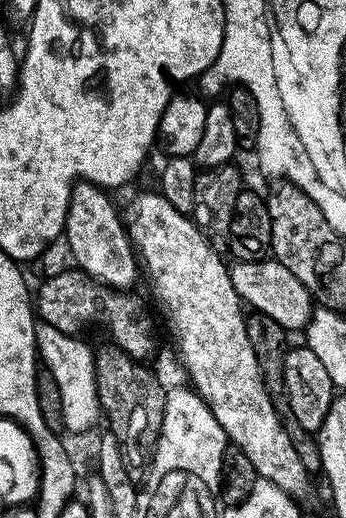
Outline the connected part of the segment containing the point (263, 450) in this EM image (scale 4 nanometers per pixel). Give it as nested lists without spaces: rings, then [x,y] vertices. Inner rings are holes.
[[[156,190],[135,196],[123,215],[128,220],[129,238],[143,260],[144,274],[145,271],[149,274],[154,293],[165,302],[177,351],[185,362],[186,373],[193,381],[192,390],[209,406],[215,421],[219,421],[226,440],[247,455],[260,478],[279,485],[279,489],[283,489],[283,493],[291,498],[304,501],[313,491],[313,483],[309,480],[312,479],[311,473],[305,468],[303,461],[299,461],[299,453],[295,453],[295,445],[291,445],[291,437],[287,429],[283,429],[279,413],[275,413],[275,405],[263,385],[259,361],[255,361],[255,349],[251,349],[251,341],[247,337],[247,315],[246,312],[241,312],[243,300],[237,296],[235,285],[231,285],[227,263],[217,256],[220,255],[218,248],[205,240],[190,216],[179,213],[179,209],[175,209],[175,205],[171,205],[171,201],[167,201]]]

